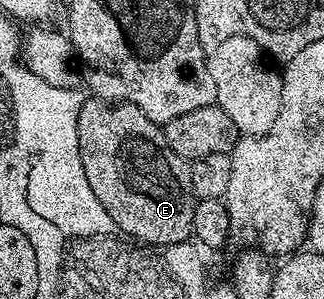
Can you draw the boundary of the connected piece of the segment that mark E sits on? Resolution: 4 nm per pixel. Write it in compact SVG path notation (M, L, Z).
M95 96L89 97L89 99L89 102L88 99L81 101L78 120L76 121L76 127L78 128L78 152L82 160L82 172L86 172L86 184L90 184L90 192L94 192L94 196L98 196L98 204L102 204L102 208L106 208L110 220L114 220L114 224L118 224L118 228L122 228L122 232L126 232L129 238L134 238L143 245L173 246L179 242L189 241L193 237L194 208L198 199L194 188L190 184L189 163L177 156L170 148L170 144L166 144L166 136L161 123L150 120L150 116L146 116L146 112L142 112L142 108L138 108L129 102L110 103Z

